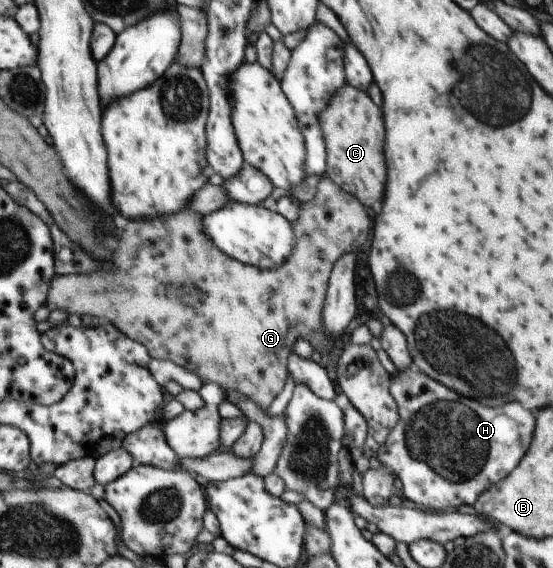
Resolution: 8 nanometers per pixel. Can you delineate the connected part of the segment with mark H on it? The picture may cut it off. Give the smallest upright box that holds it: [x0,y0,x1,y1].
[376,366,537,512]

